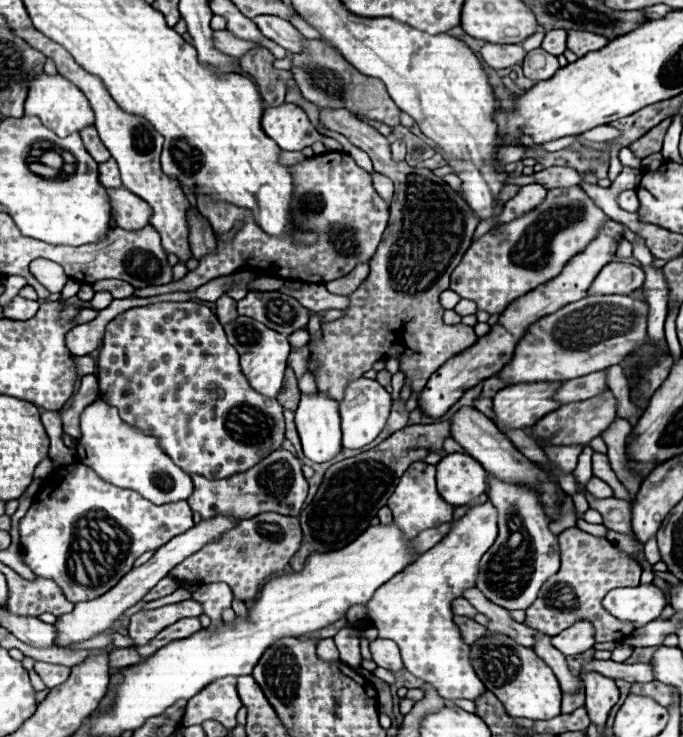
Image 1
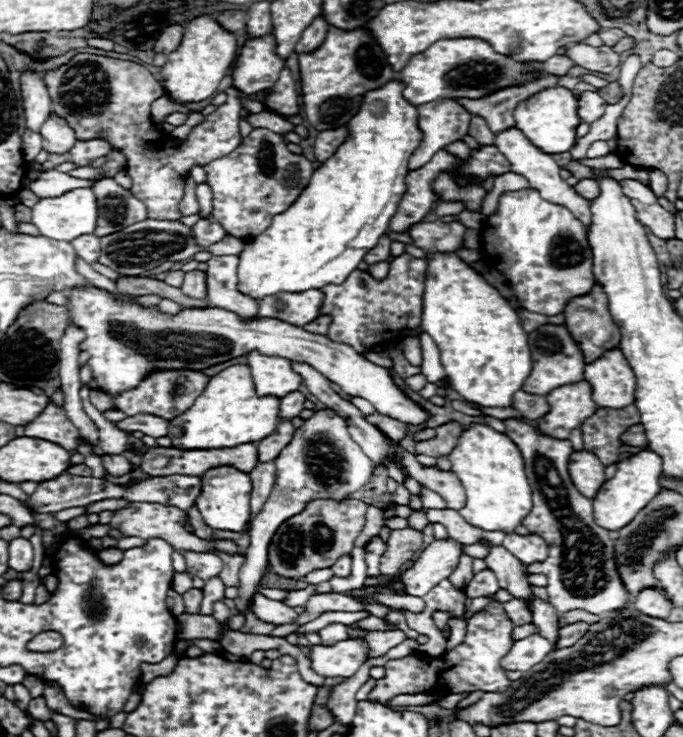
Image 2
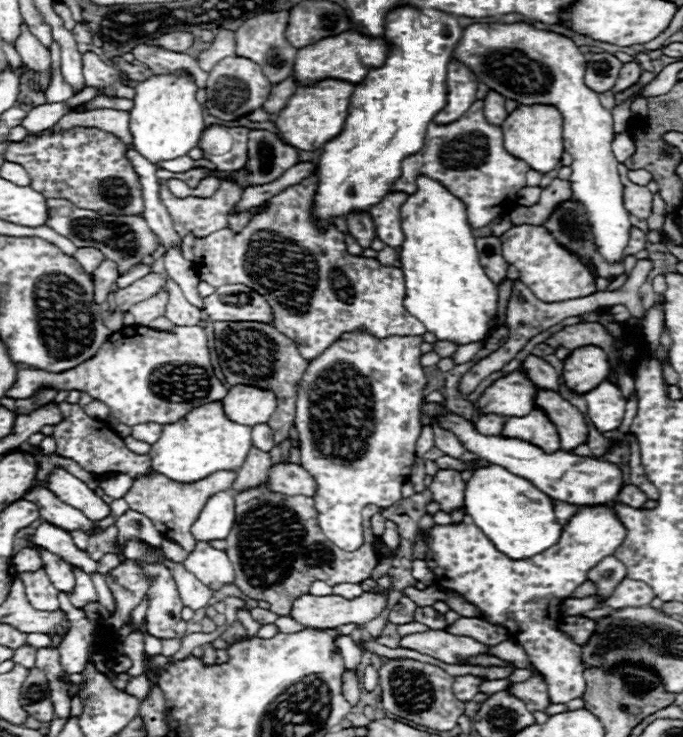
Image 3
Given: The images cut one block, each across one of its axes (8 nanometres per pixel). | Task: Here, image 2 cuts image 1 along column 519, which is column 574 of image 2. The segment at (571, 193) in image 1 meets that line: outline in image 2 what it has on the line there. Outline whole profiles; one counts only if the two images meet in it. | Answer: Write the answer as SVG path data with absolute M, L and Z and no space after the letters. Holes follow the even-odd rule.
M534 188L500 196L498 212L484 226L484 252L530 312L556 316L570 298L584 296L596 286L586 226L568 208L544 200Z

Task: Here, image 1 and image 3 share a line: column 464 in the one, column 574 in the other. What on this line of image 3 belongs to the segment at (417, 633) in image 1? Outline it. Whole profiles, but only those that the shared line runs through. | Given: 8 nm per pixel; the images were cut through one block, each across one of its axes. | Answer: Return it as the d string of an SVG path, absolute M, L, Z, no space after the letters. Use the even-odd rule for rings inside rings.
M612 504L586 506L564 524L558 544L536 556L512 560L496 550L470 516L464 516L456 526L434 526L426 542L416 538L414 558L428 564L436 576L436 584L462 594L482 610L484 620L504 626L520 640L528 660L544 674L550 702L566 704L574 698L582 698L586 682L582 676L584 664L580 660L580 646L564 632L558 632L560 602L584 584L586 572L604 556L614 554L624 538L626 528Z

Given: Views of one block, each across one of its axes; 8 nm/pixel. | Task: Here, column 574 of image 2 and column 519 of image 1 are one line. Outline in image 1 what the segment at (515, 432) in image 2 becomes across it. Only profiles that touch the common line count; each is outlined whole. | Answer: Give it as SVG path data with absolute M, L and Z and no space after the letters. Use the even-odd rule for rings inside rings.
M490 476L488 498L498 508L500 534L480 560L476 588L484 592L490 602L506 610L526 610L536 600L544 580L556 574L560 568L558 540L548 530L550 520L544 514L534 490L520 488L516 484L508 484Z

